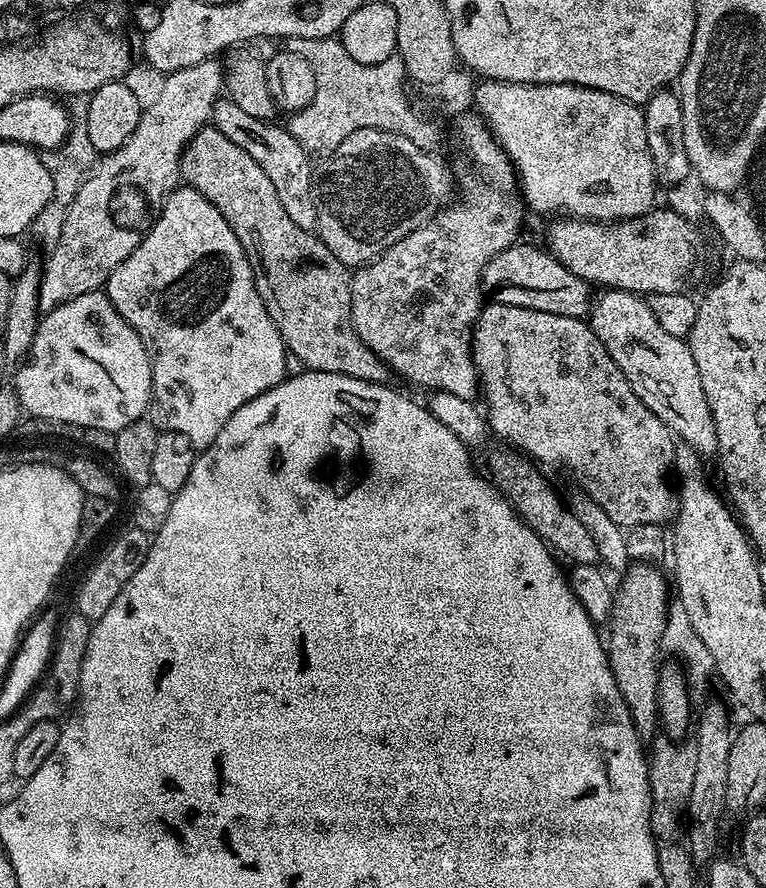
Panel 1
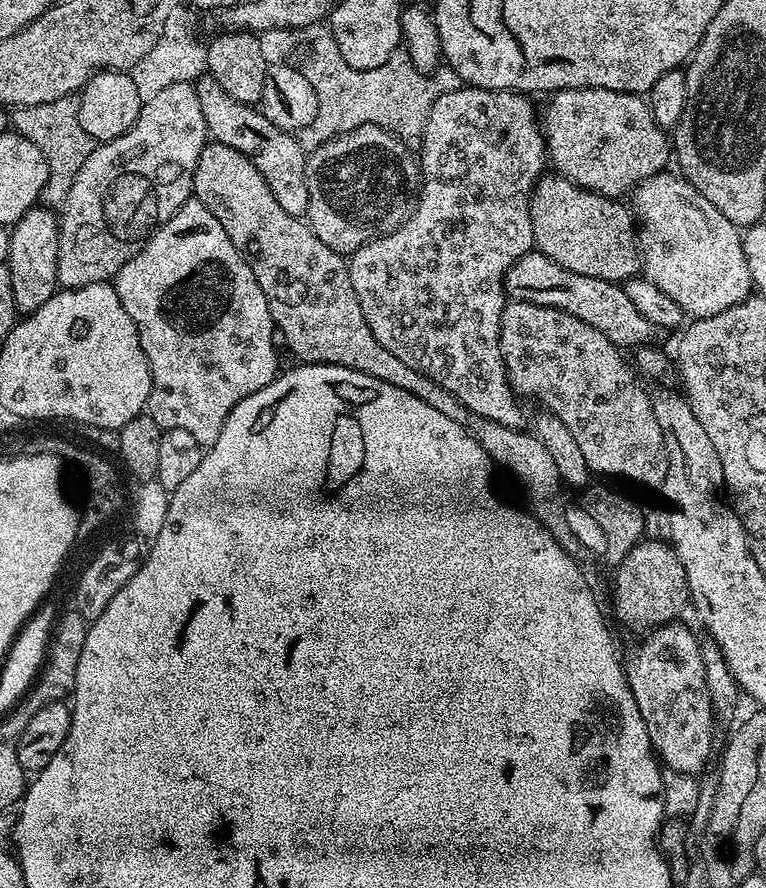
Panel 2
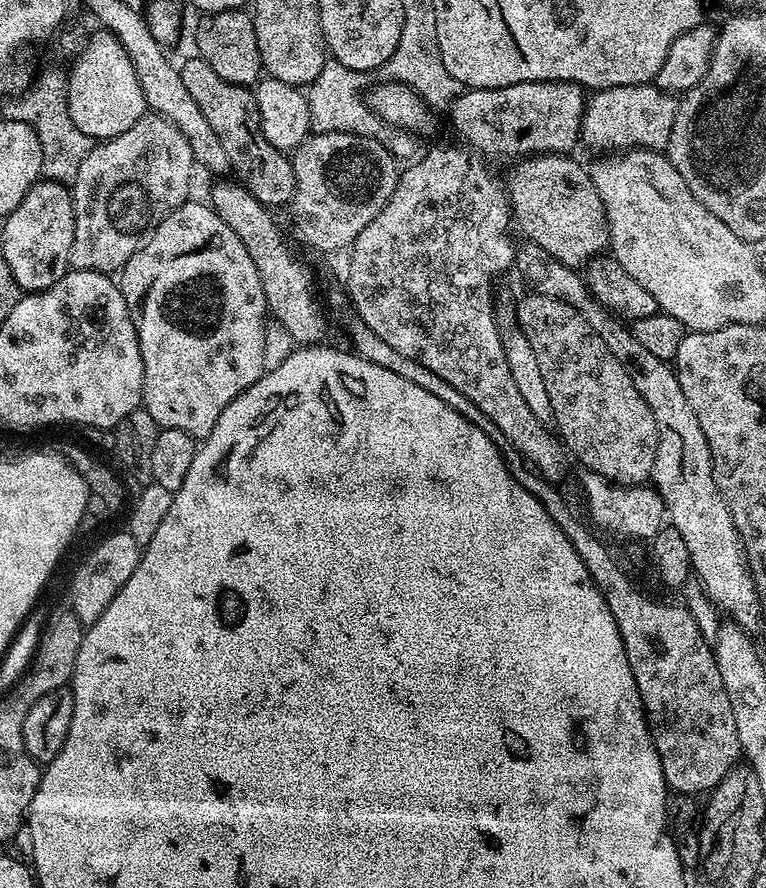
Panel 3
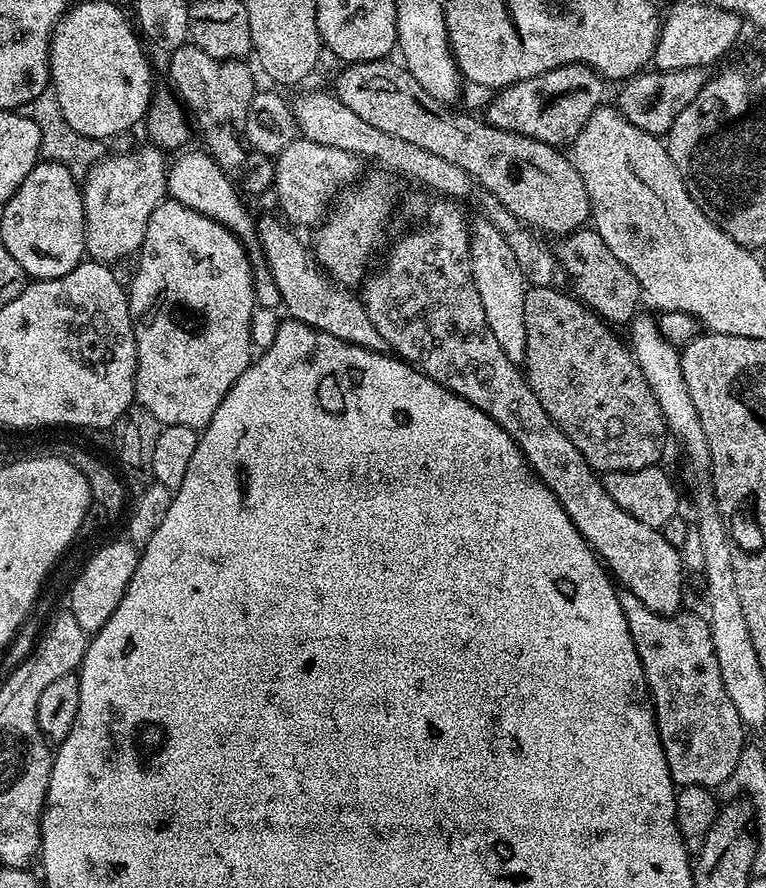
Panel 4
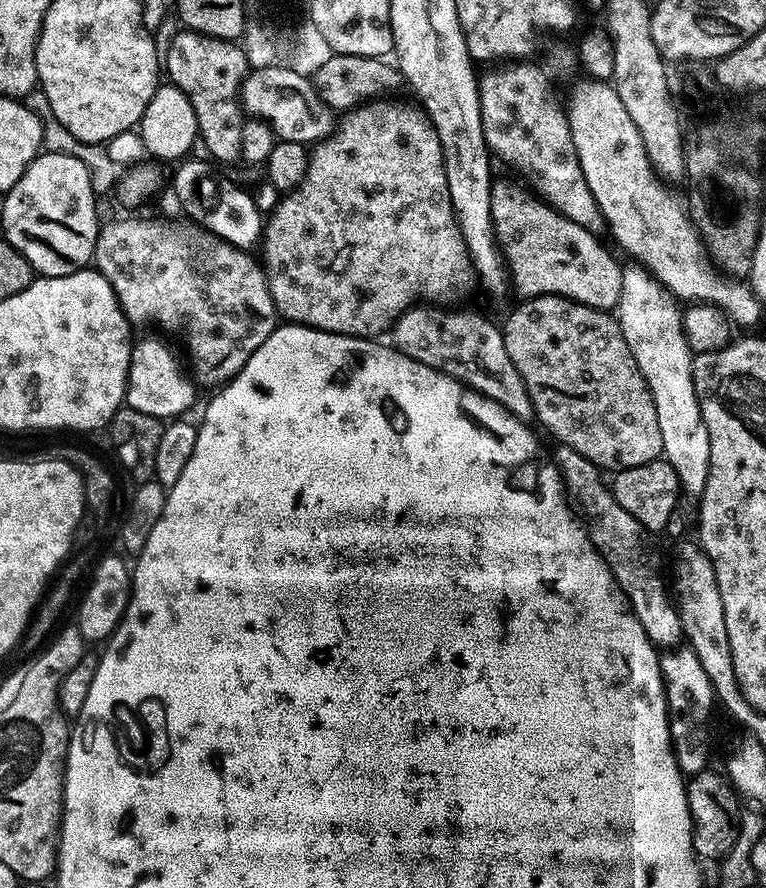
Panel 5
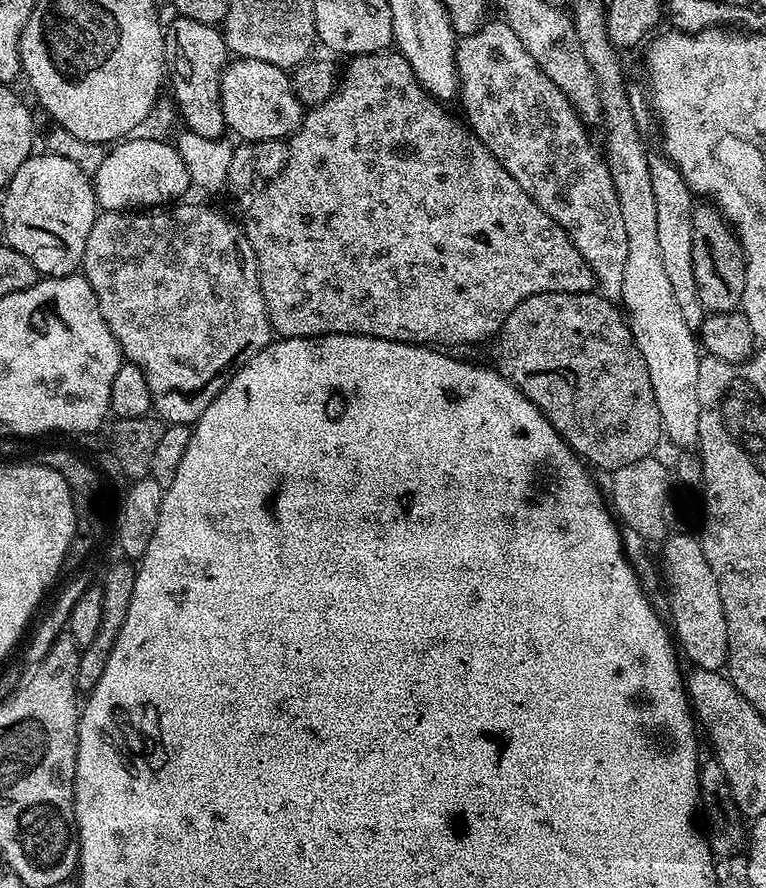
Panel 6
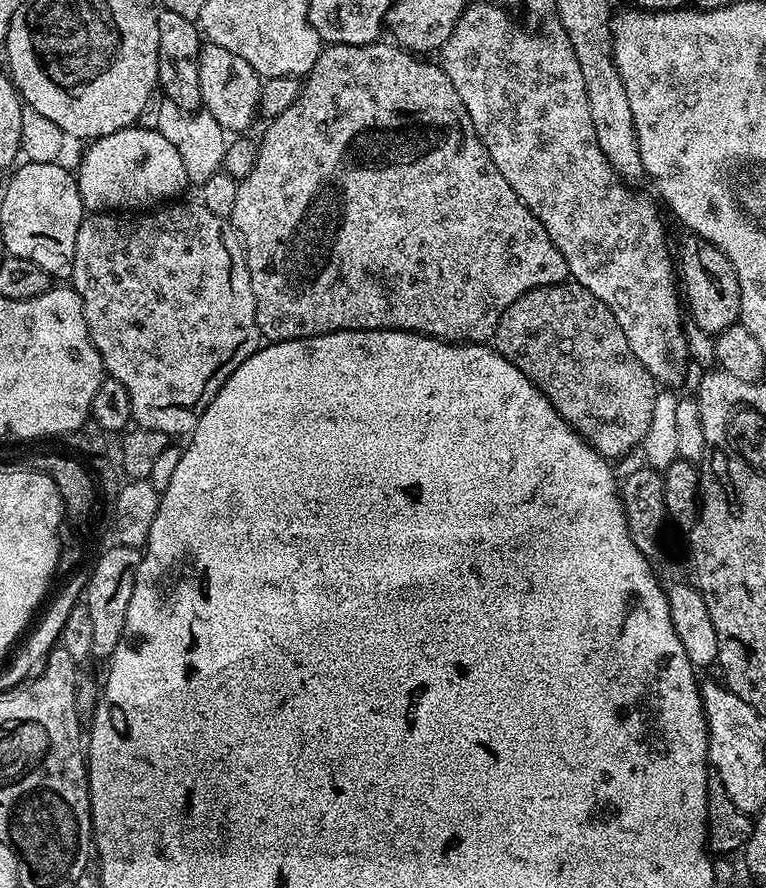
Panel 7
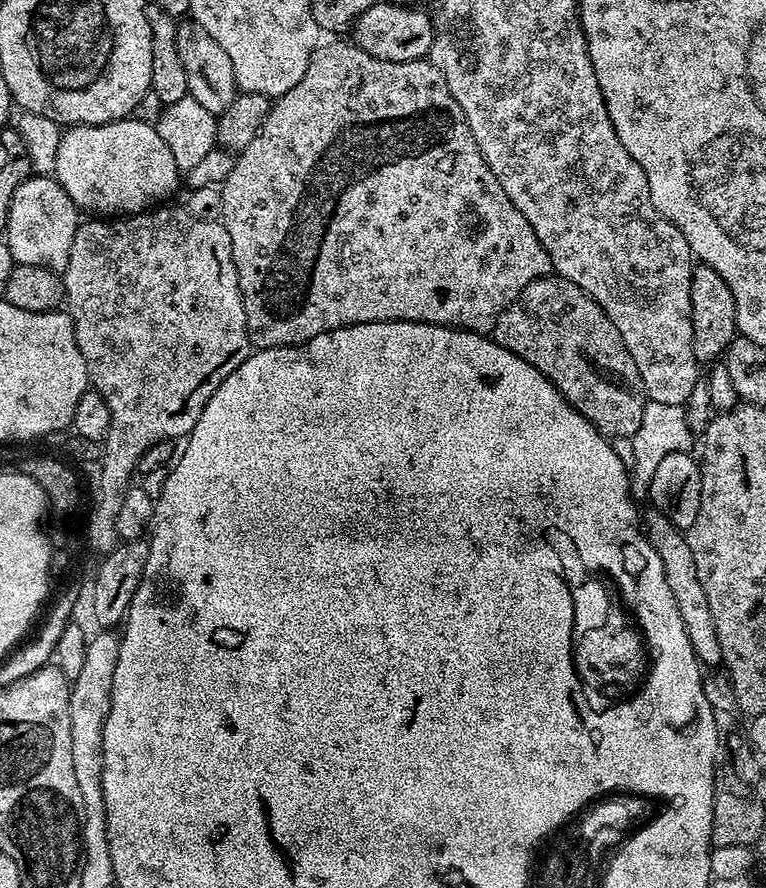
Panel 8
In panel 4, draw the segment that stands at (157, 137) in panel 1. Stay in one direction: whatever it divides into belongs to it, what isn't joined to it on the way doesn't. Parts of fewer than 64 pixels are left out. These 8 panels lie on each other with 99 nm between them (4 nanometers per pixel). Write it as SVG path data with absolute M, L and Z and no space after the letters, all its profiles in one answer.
M145 146L121 156L109 155L89 168L82 184L84 244L87 255L99 263L111 263L139 253L150 214L168 196L169 161L157 147Z

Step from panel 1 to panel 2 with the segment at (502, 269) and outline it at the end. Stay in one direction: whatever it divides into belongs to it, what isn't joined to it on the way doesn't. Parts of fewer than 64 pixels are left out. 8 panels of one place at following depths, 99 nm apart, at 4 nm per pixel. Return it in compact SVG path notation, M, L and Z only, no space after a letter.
M530 251L522 258L518 258L514 266L510 266L510 270L504 274L504 290L509 301L521 300L538 306L550 306L574 314L574 318L582 318L582 322L594 326L594 330L602 330L602 334L606 334L606 338L610 338L610 342L621 350L627 350L634 344L652 346L657 343L658 329L654 326L654 322L642 318L642 314L634 310L634 302L626 298L624 289L619 283L602 278L590 278L586 274L574 274L574 270L558 266L558 262L546 258L541 252Z

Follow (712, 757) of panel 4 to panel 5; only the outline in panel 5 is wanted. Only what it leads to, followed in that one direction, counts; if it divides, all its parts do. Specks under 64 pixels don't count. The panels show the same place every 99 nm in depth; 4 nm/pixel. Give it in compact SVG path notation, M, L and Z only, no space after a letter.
M688 646L667 651L661 657L660 669L667 694L673 752L681 772L693 776L709 767L712 736L708 722L712 716L712 708L716 706L713 684L698 657Z

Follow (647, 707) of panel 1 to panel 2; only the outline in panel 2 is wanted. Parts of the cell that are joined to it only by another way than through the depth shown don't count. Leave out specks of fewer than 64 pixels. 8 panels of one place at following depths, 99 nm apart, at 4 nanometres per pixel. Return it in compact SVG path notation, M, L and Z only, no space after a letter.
M649 538L640 540L620 564L615 565L614 572L612 608L616 611L617 622L632 632L647 634L675 621L680 616L679 612L689 607L686 566L682 566L682 558L678 558L671 543Z

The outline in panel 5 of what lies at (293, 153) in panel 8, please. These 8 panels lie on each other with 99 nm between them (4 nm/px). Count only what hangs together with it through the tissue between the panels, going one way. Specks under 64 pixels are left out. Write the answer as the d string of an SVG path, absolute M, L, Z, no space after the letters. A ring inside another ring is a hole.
M369 102L367 104L361 104L359 108L350 108L347 112L343 113L335 121L335 128L324 140L320 141L309 151L308 153L308 165L306 166L306 174L302 178L302 182L297 188L292 189L291 192L281 195L280 205L267 217L266 223L263 225L263 237L262 237L262 249L264 248L264 260L262 258L262 269L264 276L268 279L268 289L272 295L272 301L276 307L276 315L281 321L290 324L304 324L308 328L317 328L323 332L337 332L343 336L362 336L365 338L376 338L381 334L379 332L387 333L395 324L396 319L401 316L402 313L407 312L409 308L413 307L417 303L416 300L421 296L421 301L424 302L444 302L447 296L452 296L456 291L464 292L471 286L472 280L474 284L474 269L472 267L472 259L468 256L468 247L466 242L462 238L460 233L460 224L456 220L456 211L454 206L450 202L450 190L448 189L448 183L446 182L446 170L444 169L444 159L442 158L442 146L438 142L438 134L434 130L434 126L428 120L428 117L424 115L423 111L415 110L411 112L408 108L395 108L392 104L380 104L384 102ZM497 179L492 185L490 210L496 228L496 243L502 246L502 259L510 273L511 287L512 284L516 287L517 297L561 296L603 312L615 309L622 295L624 273L622 264L616 261L617 253L611 247L608 249L597 233L578 226L578 222L566 218L543 199L535 199L508 180Z

